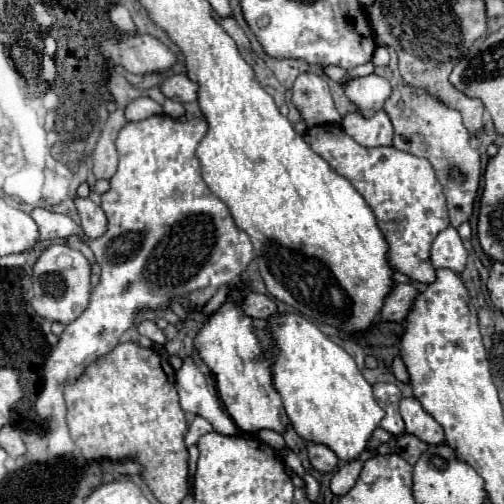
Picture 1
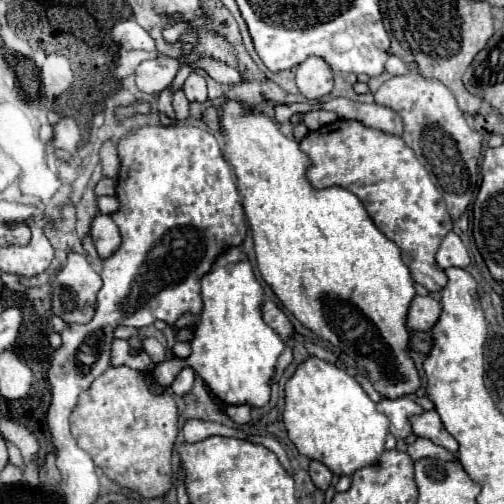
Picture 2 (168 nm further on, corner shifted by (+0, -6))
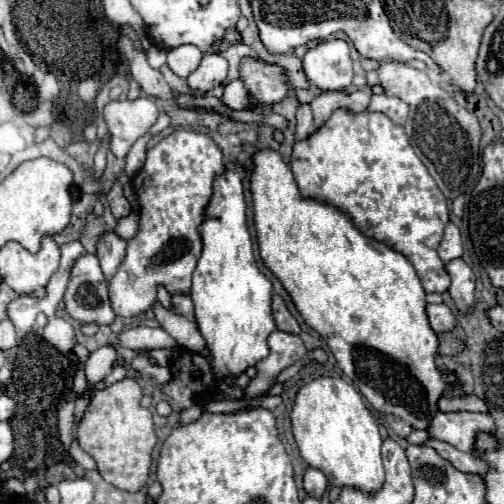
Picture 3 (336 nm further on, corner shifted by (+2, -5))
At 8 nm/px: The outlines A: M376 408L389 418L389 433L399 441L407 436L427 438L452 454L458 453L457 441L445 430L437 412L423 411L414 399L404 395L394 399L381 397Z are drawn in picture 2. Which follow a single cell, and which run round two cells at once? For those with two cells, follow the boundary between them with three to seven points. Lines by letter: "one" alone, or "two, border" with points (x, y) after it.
A: two, border (424, 411), (413, 414), (407, 420), (413, 436)

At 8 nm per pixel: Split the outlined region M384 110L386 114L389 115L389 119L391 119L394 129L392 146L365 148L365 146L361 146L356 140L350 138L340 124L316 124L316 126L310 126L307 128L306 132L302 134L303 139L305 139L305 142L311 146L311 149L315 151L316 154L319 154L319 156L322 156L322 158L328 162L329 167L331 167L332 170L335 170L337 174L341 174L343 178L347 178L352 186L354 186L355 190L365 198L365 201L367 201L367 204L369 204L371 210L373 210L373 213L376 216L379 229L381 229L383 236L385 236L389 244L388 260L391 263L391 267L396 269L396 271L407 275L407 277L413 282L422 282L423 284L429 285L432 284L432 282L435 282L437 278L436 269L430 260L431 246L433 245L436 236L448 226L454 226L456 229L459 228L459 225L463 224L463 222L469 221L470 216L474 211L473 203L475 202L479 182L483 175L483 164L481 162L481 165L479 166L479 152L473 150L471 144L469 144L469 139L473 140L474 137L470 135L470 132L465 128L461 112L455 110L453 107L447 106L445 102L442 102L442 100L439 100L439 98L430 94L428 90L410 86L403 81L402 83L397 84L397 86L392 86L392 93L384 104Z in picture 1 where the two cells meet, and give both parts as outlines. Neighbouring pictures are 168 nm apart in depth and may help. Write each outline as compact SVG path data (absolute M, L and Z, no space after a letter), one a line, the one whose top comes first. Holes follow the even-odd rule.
M404 81L397 84L397 86L392 86L392 93L384 104L384 110L389 115L394 129L392 146L408 154L426 158L430 162L438 182L442 184L450 226L454 226L455 229L459 228L459 225L469 221L470 216L473 214L473 203L475 202L479 182L483 175L482 162L479 166L479 152L473 150L471 144L469 144L469 139L473 140L474 137L465 128L461 112L447 106L445 102L430 94L428 90L410 86Z
M316 124L308 127L302 135L311 149L322 156L332 170L347 178L355 190L365 198L389 244L388 260L391 267L407 275L413 282L427 285L435 282L436 269L430 260L430 250L436 236L450 226L450 220L442 184L438 182L430 162L426 158L408 154L393 146L365 148L350 138L340 124Z

